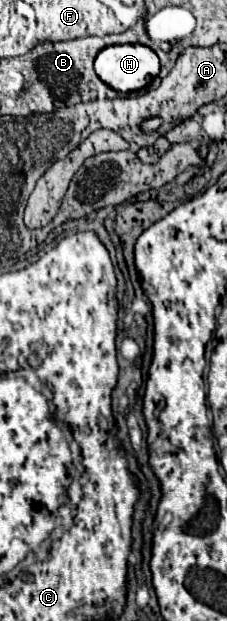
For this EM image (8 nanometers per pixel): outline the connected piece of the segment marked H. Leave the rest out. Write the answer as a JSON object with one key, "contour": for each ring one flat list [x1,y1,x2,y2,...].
{"contour":[[118,44,100,50,94,70,110,88,128,94,146,88,158,76,160,60,144,44]]}

